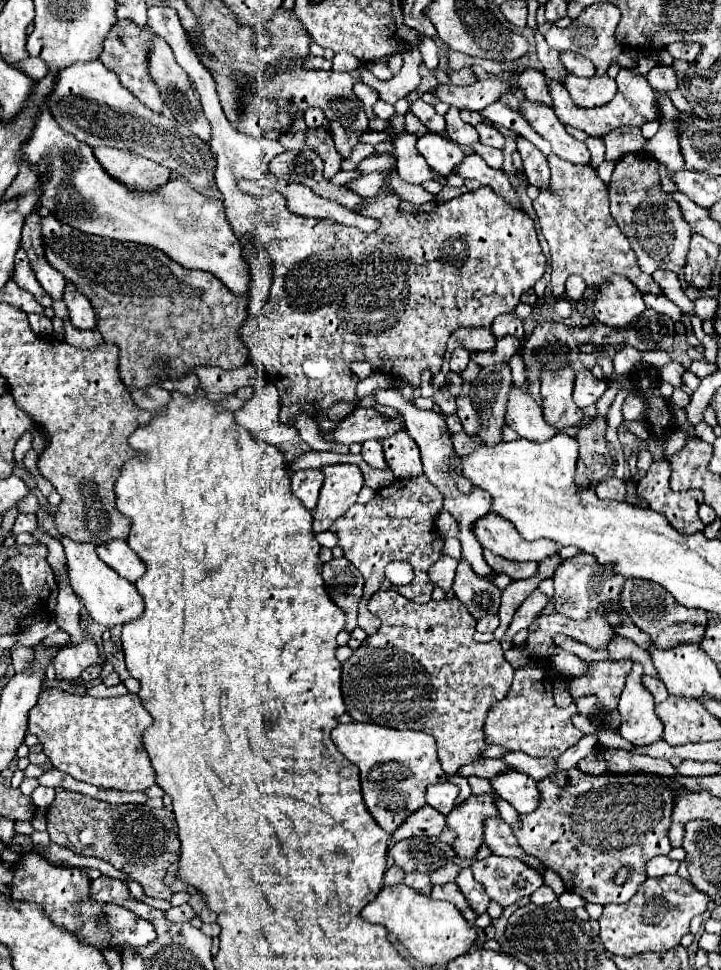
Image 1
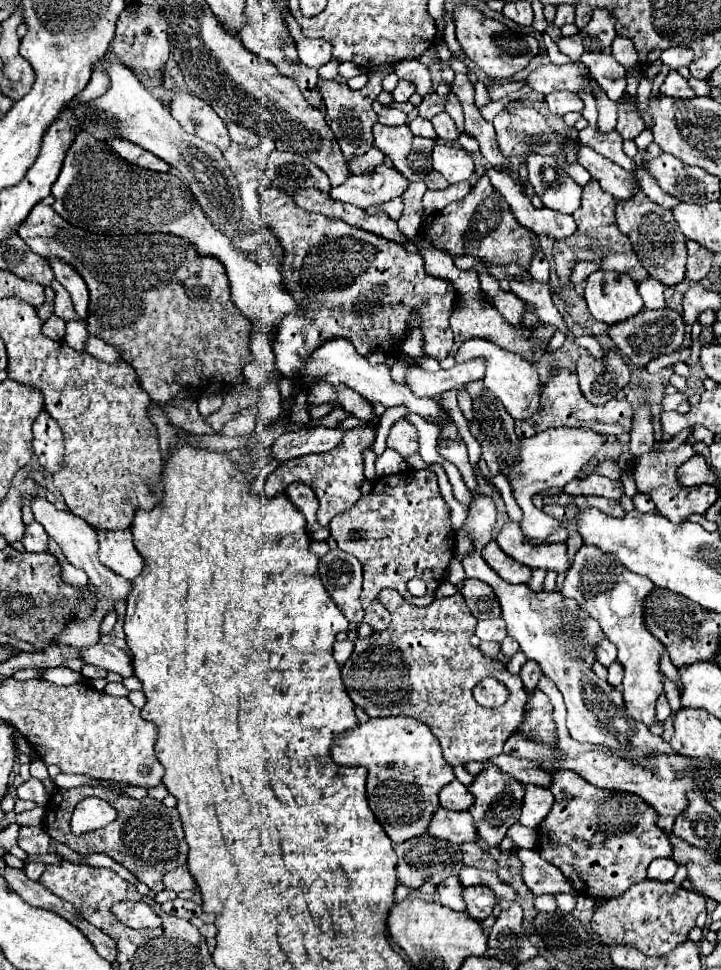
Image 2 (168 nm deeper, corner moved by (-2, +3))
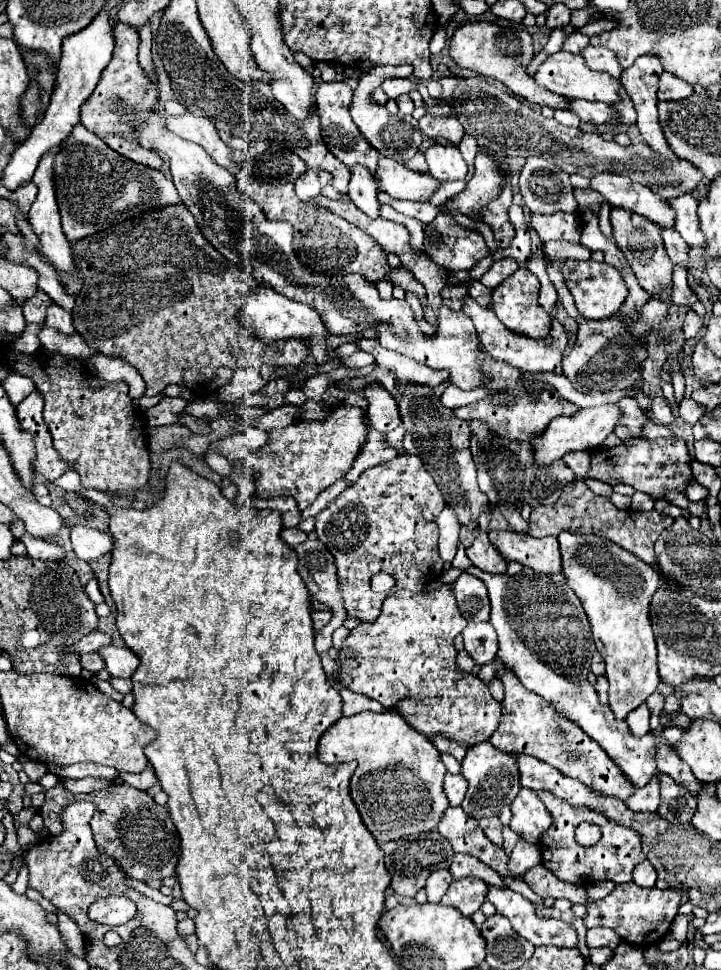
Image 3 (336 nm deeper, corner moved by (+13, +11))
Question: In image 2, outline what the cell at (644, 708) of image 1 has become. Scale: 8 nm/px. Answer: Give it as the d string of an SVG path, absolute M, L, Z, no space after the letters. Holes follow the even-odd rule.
M583 545L577 551L561 589L563 597L575 599L579 607L589 613L591 619L599 621L601 631L619 649L617 659L625 669L625 677L623 677L625 709L635 721L641 721L647 727L657 723L655 701L663 691L663 683L659 675L659 653L665 651L659 639L653 637L643 625L643 601L647 593L651 593L651 589L655 589L655 585L651 585L647 577L623 569L619 561L607 557L607 553L599 553L599 549L589 545Z

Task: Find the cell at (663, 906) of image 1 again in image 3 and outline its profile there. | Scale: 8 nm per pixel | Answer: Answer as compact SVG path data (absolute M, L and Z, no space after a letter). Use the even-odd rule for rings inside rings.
M634 881L624 883L624 885L616 885L614 893L588 905L588 917L584 919L584 925L588 929L598 927L598 925L610 927L624 941L638 945L638 947L648 947L648 945L658 943L668 933L668 929L670 929L670 925L678 913L680 897L682 897L682 893L676 889L666 889L666 891L660 891L656 887L640 889Z

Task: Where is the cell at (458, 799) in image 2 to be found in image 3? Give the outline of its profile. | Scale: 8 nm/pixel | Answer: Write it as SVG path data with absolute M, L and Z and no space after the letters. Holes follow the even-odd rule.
M446 773L446 779L444 779L444 791L446 791L446 797L450 801L452 807L458 807L466 795L466 787L468 787L468 781L462 777L462 775L452 775L452 773Z

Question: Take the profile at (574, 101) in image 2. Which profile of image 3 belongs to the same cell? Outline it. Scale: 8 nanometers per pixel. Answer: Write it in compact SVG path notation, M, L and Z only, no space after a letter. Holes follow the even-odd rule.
M572 101L572 111L582 119L582 121L590 121L596 125L606 125L616 117L614 107L604 105L604 103L588 103L588 101Z

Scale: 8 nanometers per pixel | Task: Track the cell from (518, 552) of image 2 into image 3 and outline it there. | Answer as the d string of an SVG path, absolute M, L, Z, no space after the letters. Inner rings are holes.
M488 531L488 537L508 561L518 561L526 567L532 567L536 573L546 575L562 571L562 559L556 537L536 539L526 533L514 531Z

